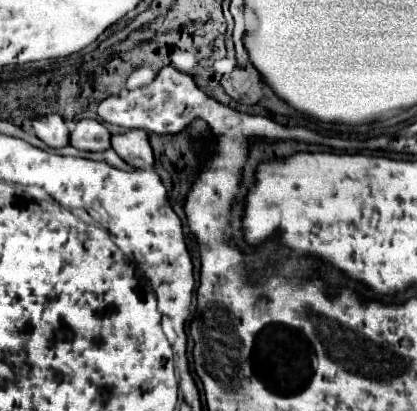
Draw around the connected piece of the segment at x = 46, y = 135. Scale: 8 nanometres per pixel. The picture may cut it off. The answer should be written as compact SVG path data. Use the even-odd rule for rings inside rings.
M48 114L32 122L34 134L50 148L64 148L70 144L70 132L58 114Z

